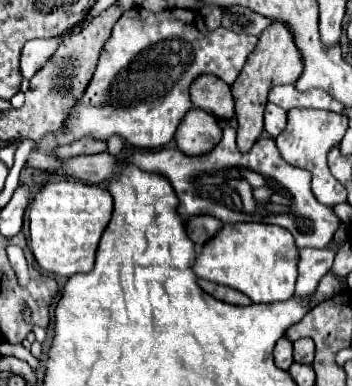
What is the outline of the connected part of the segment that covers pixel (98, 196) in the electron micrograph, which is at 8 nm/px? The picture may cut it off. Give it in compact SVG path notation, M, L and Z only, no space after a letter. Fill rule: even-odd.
M74 179L46 183L34 195L30 209L28 209L28 219L30 219L28 245L30 245L38 265L44 271L54 273L54 275L62 275L62 277L72 277L76 273L88 273L94 267L94 255L98 249L98 241L100 241L100 235L112 217L112 207L114 207L112 195L106 189L102 189L100 185L88 185L88 183L74 181Z

